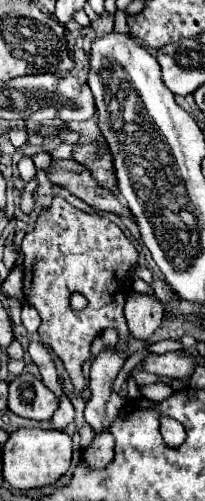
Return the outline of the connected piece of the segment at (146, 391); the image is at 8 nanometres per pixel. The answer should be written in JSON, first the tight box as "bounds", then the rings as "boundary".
{"bounds":[140,382,174,404],"boundary":[[[162,382],[140,387],[141,396],[157,404],[171,396],[174,392],[169,384]]]}

